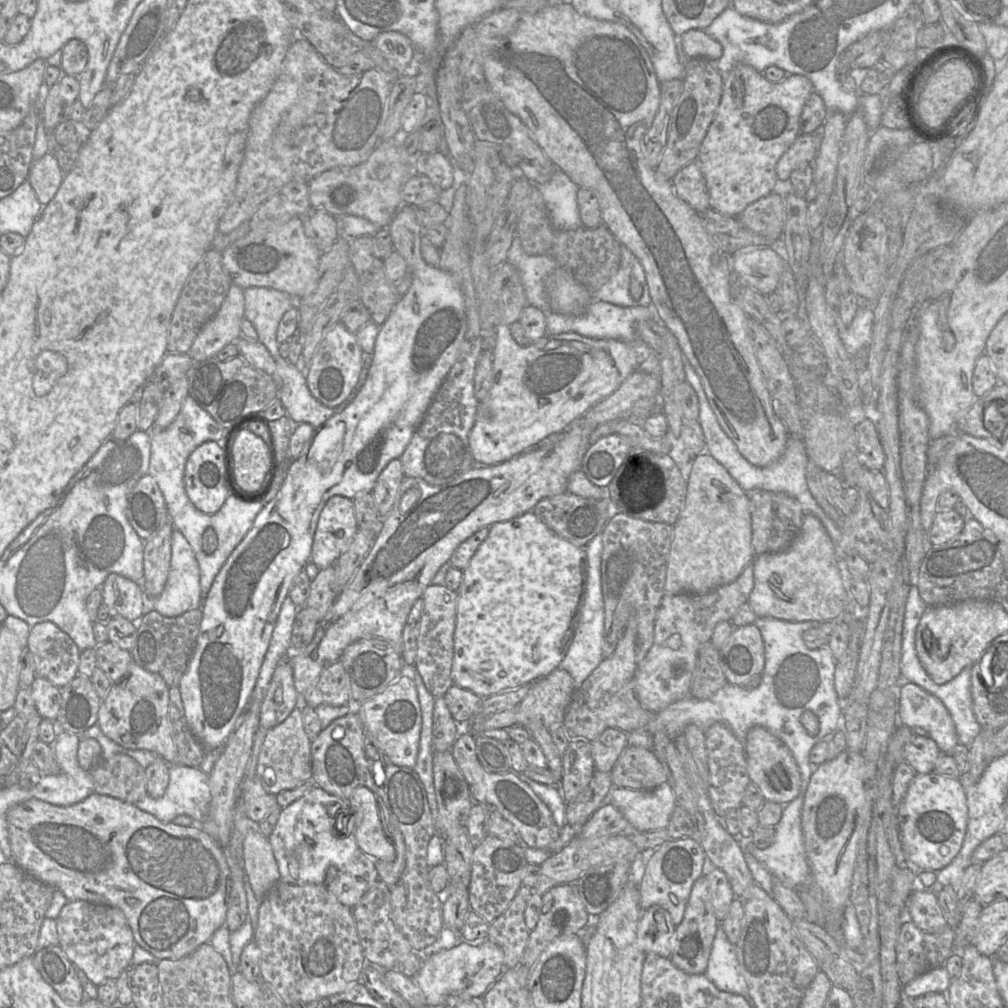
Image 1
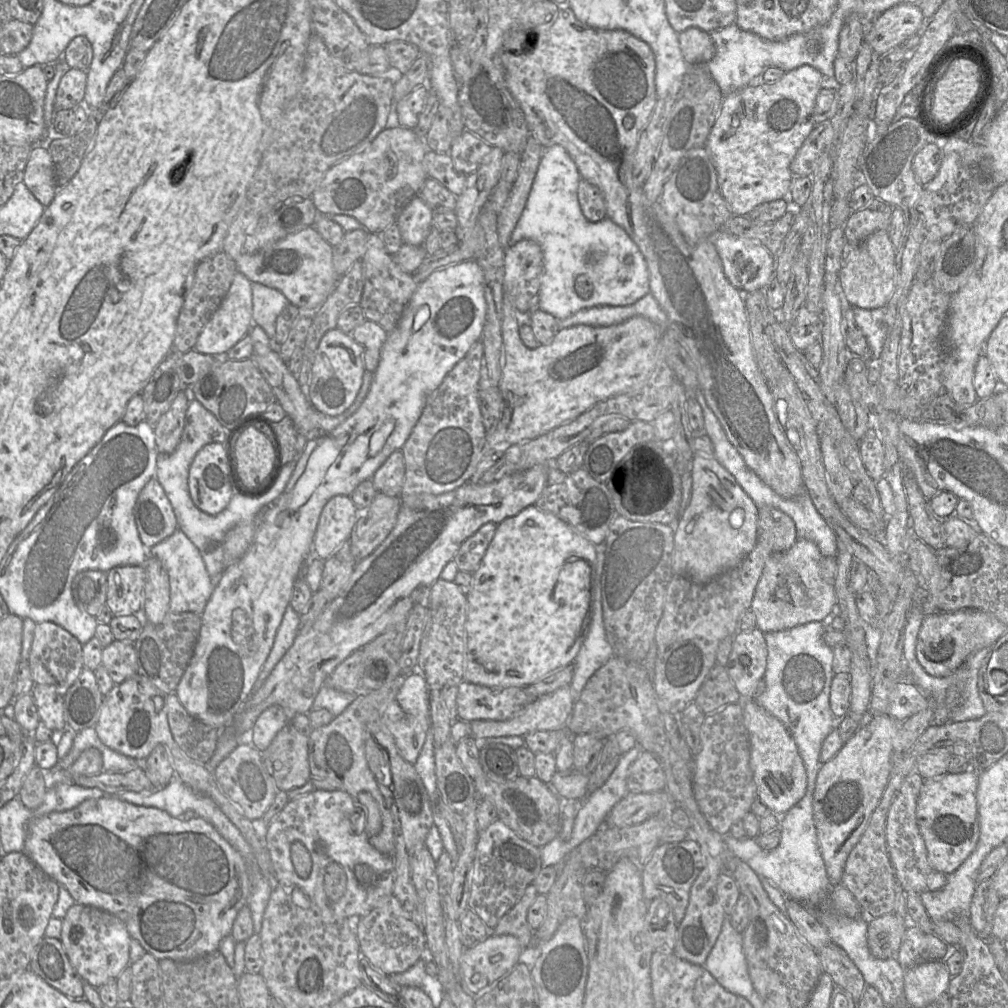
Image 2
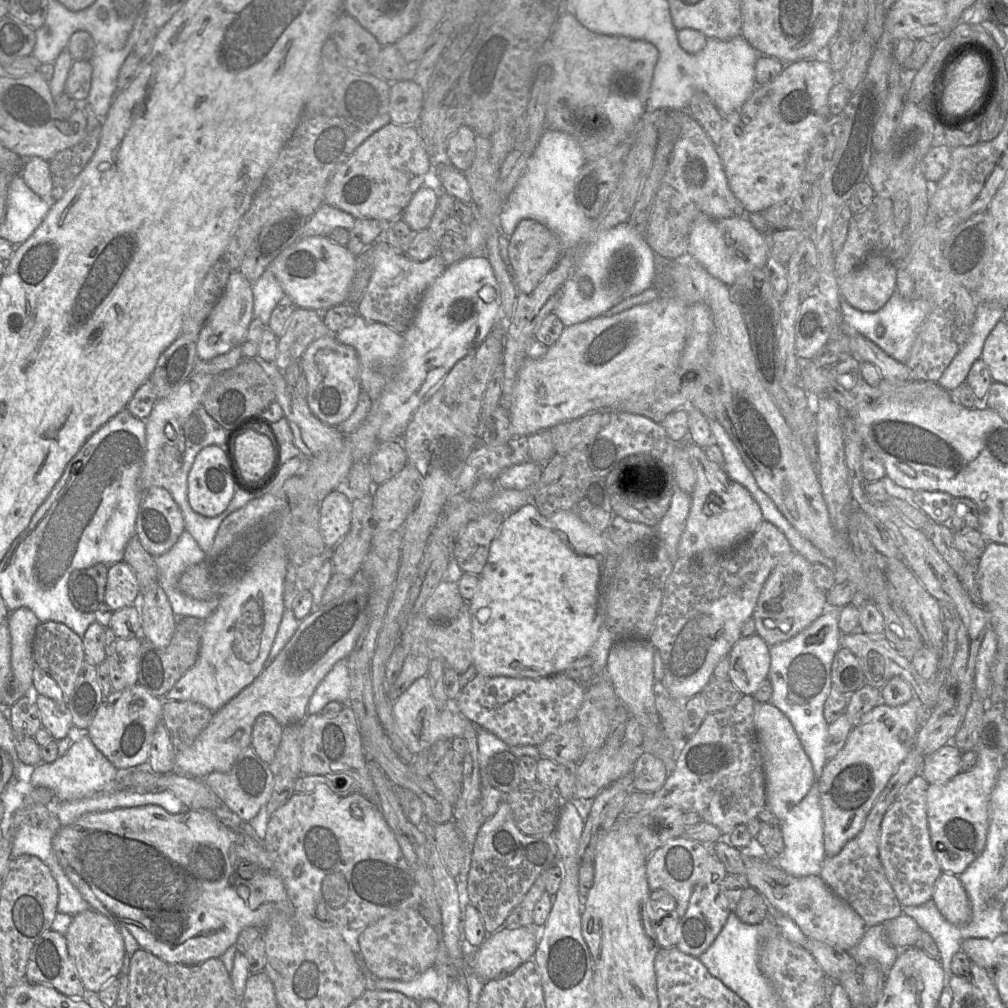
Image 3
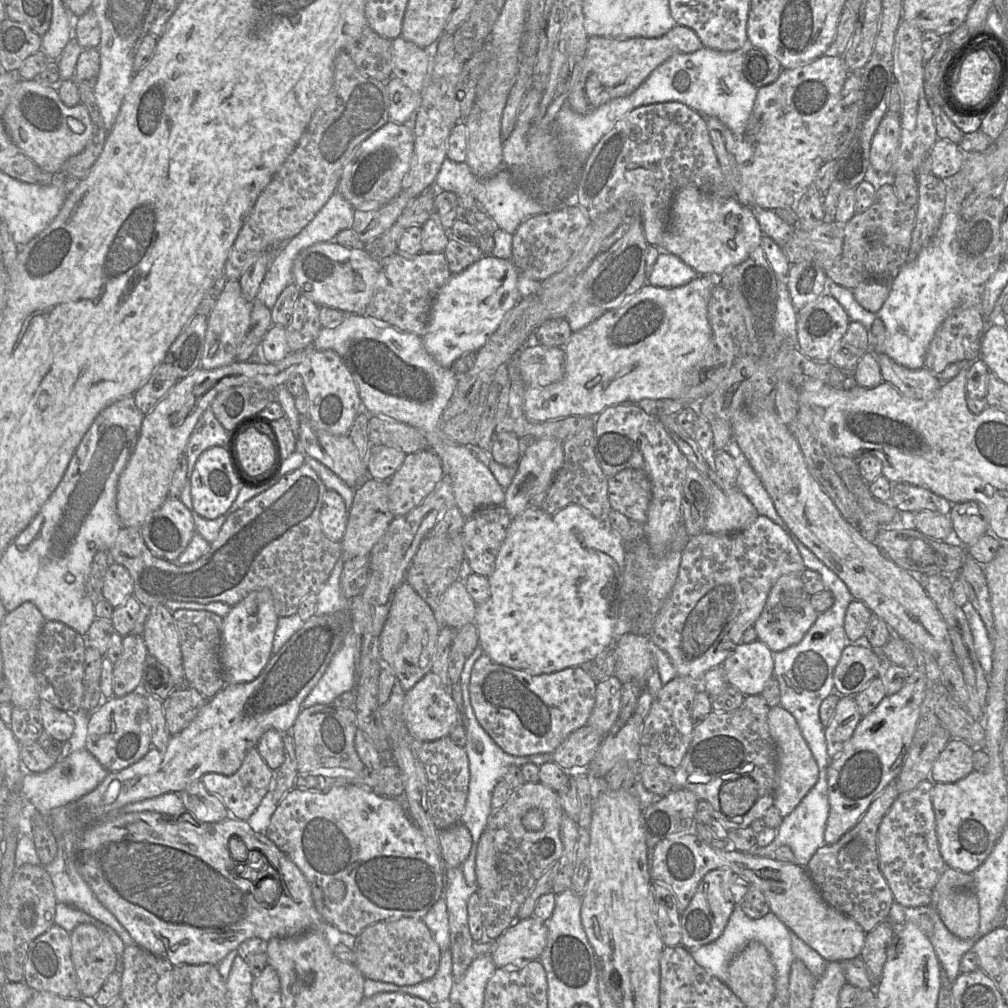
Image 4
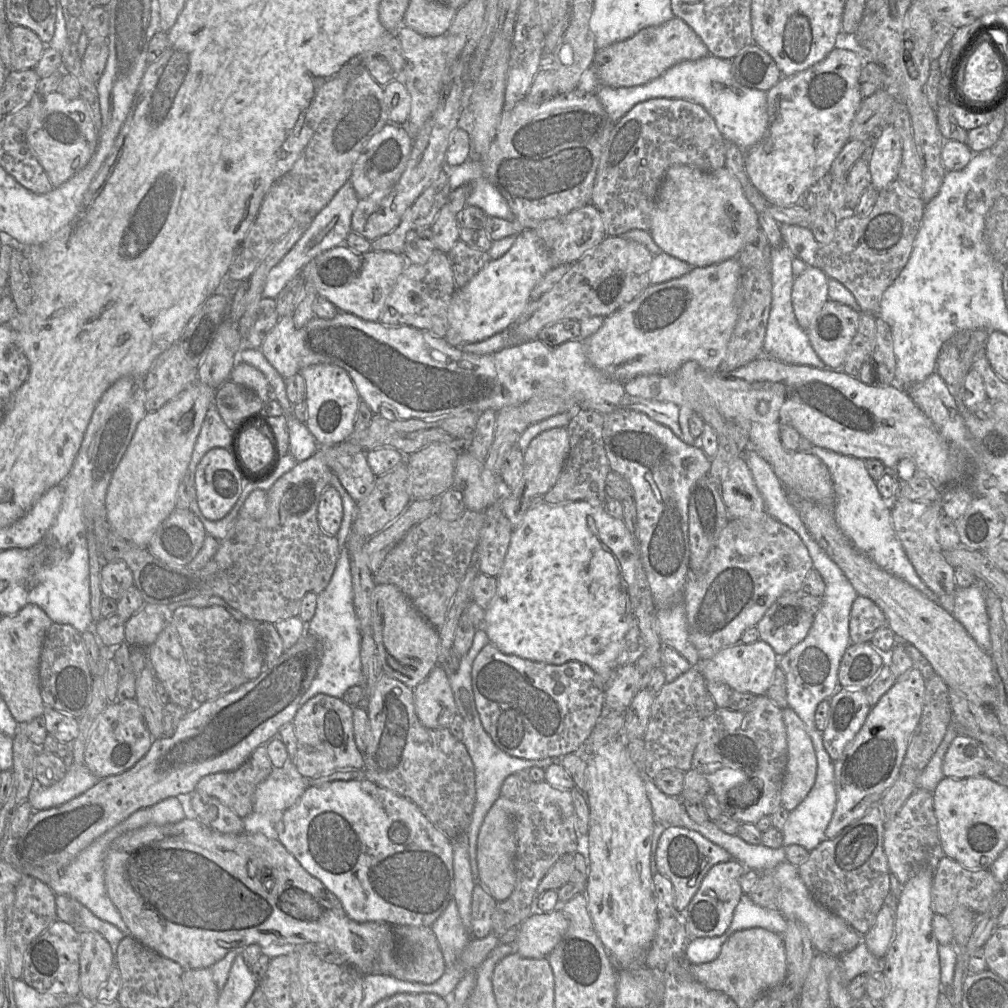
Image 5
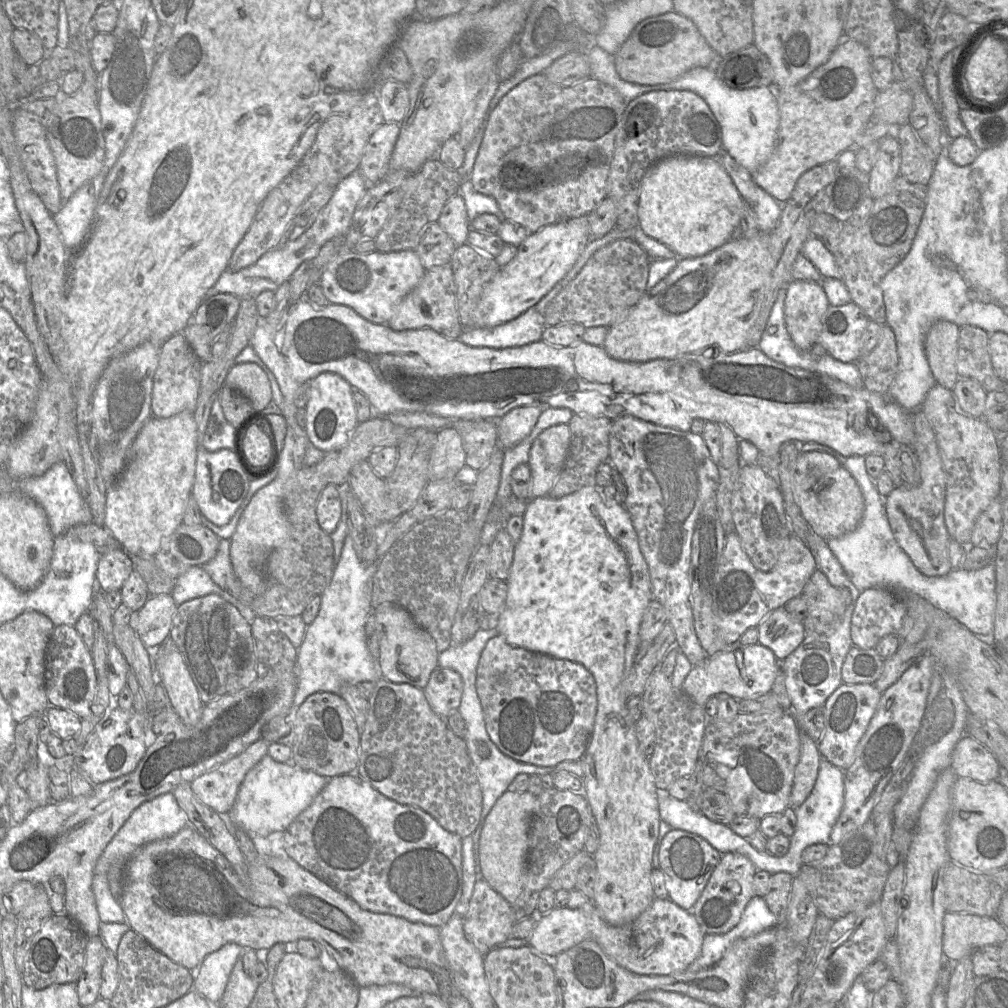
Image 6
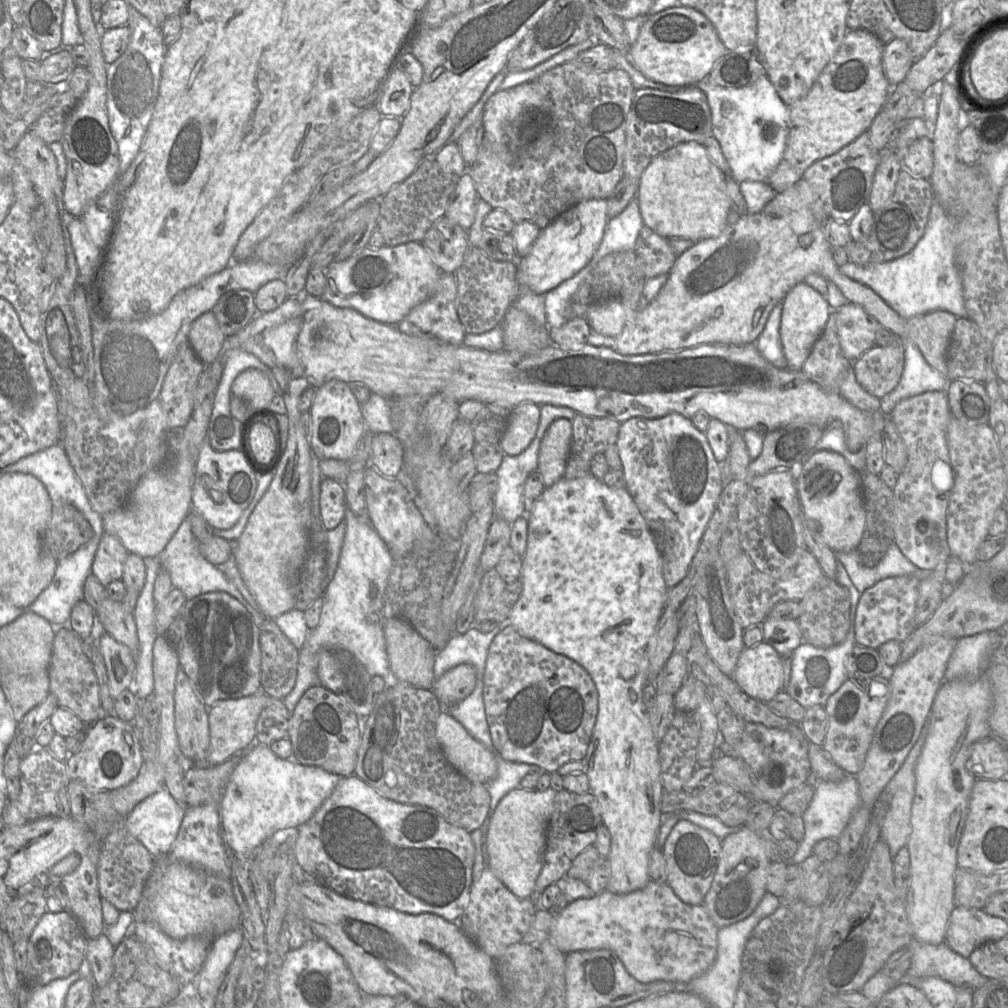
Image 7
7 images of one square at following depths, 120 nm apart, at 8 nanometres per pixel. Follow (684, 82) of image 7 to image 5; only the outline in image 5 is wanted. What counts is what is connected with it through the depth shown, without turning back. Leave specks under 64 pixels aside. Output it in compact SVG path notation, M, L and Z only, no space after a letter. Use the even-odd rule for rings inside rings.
M673 17L658 25L641 29L633 37L596 49L590 67L602 85L614 88L646 84L683 61L699 60L709 54L701 38L683 20Z

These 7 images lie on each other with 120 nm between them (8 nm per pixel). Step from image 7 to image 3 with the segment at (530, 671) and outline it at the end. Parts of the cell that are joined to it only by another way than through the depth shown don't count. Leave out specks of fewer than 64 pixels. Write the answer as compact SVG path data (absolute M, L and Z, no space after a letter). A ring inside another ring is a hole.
M477 673L460 690L456 701L451 703L460 715L477 728L487 730L508 745L539 746L561 725L576 719L586 687L565 673L541 678L484 676Z

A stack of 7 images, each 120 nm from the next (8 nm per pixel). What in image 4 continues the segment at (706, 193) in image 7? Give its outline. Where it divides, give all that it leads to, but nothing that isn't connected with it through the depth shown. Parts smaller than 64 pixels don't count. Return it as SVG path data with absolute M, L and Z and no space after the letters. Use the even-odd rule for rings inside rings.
M687 187L680 190L675 196L670 210L668 227L659 249L661 252L669 252L679 257L699 275L722 276L761 246L762 238L763 232L754 210L742 205L736 198L715 198L695 187Z

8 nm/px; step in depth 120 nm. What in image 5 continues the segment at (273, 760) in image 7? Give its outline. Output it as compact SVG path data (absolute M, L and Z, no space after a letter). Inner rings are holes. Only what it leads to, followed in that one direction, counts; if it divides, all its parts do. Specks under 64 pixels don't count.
M293 762L285 764L281 769L273 769L254 792L253 812L276 824L308 786L308 780L297 772Z

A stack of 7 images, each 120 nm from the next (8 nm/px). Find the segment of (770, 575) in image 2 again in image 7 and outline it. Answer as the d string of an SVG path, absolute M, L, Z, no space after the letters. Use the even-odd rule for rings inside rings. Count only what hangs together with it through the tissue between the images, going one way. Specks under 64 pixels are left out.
M767 617L761 627L763 641L770 644L780 655L793 652L803 642L801 629L795 619Z

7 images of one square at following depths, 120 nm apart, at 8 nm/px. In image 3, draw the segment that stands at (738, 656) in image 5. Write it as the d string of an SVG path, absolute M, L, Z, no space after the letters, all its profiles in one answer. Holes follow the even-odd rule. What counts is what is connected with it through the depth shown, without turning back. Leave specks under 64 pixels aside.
M758 635L741 637L729 653L729 679L742 695L753 695L768 679L770 670L770 646Z

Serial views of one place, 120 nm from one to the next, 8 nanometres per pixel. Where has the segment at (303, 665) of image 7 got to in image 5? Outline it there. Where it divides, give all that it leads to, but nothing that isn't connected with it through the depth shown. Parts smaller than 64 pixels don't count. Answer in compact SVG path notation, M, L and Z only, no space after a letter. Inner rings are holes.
M347 547L340 551L335 570L326 588L317 594L314 616L306 623L306 632L318 637L323 646L322 657L309 688L302 695L298 708L317 694L341 698L352 686L360 684L360 645L362 633L353 605L350 556Z

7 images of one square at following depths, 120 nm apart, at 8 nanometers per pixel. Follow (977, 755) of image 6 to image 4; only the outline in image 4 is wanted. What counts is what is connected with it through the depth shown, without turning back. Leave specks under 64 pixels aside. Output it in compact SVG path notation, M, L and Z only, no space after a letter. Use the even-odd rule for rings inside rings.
M950 739L935 760L929 779L934 783L952 783L973 771L974 749L963 739Z

